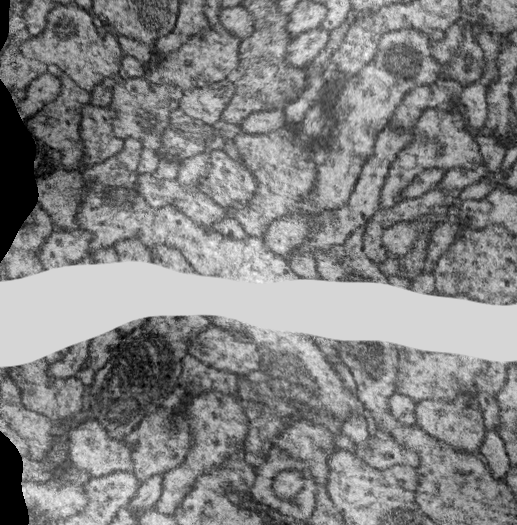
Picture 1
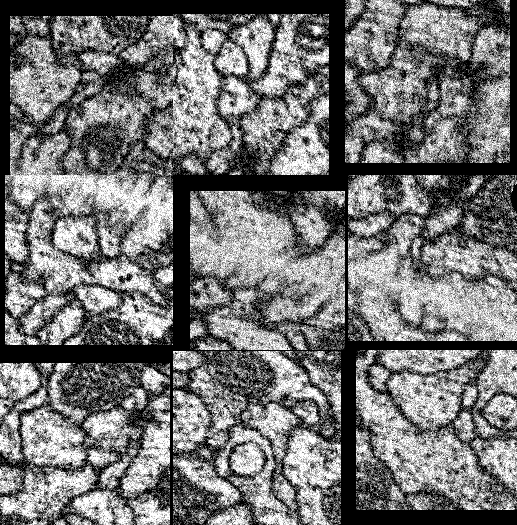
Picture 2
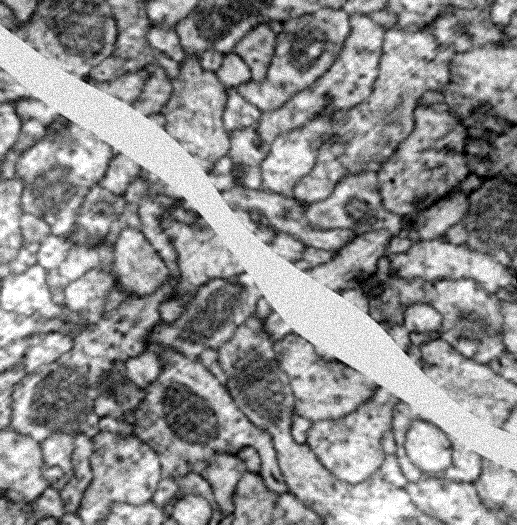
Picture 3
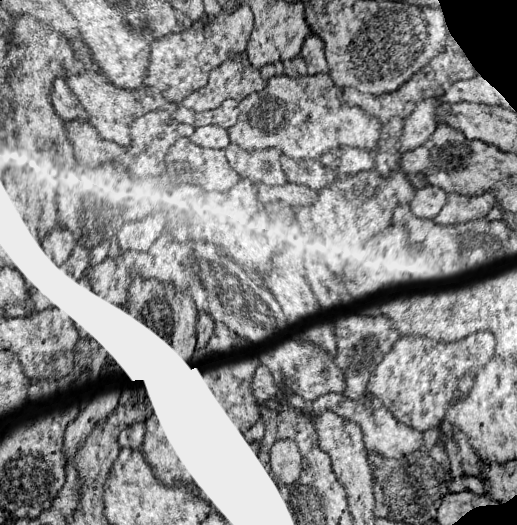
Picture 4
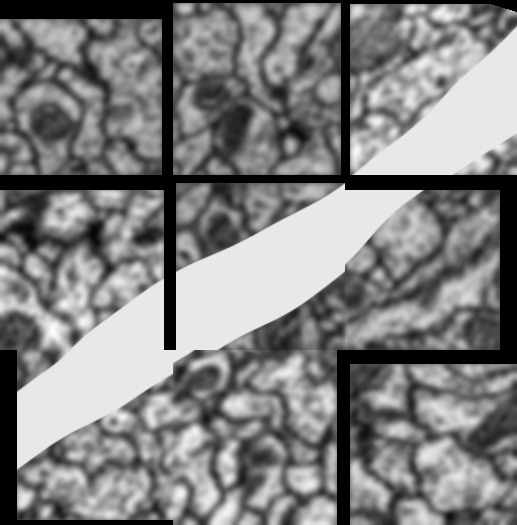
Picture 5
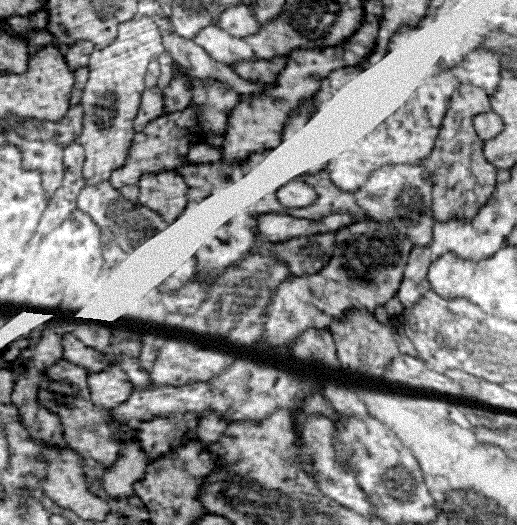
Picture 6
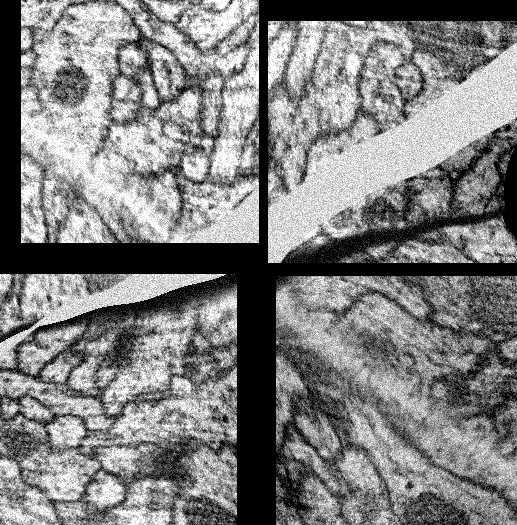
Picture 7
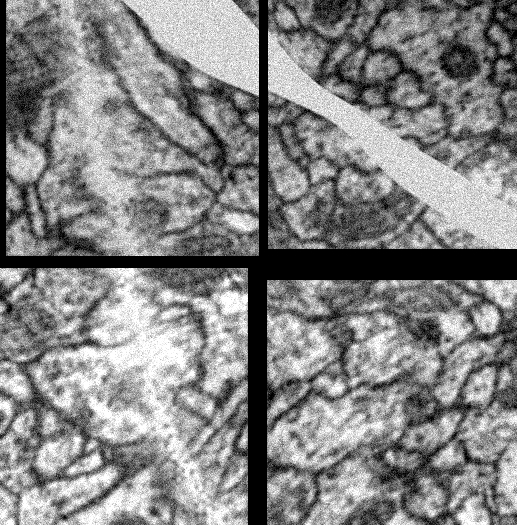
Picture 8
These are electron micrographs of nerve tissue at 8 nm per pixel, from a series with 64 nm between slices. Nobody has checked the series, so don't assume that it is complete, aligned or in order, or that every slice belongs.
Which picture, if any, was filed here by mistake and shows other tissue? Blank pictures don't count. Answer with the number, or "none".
none

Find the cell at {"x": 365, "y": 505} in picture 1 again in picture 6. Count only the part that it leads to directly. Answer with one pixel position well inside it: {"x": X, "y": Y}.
{"x": 388, "y": 471}

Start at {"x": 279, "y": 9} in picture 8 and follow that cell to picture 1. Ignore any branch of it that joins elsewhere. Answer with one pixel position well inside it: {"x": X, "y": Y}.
{"x": 306, "y": 18}

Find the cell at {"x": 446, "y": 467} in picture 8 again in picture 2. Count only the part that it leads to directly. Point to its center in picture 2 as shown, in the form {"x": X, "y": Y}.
{"x": 106, "y": 507}

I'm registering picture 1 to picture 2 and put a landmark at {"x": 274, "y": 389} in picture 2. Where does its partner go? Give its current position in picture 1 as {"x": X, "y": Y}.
{"x": 324, "y": 405}

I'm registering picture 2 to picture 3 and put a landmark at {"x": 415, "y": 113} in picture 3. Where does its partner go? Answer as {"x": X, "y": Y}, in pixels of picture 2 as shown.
{"x": 436, "y": 89}

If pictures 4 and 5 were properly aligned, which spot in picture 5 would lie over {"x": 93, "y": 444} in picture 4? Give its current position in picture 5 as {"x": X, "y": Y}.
{"x": 418, "y": 308}

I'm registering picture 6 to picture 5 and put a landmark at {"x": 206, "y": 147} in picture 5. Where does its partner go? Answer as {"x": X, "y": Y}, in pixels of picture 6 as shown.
{"x": 345, "y": 222}

